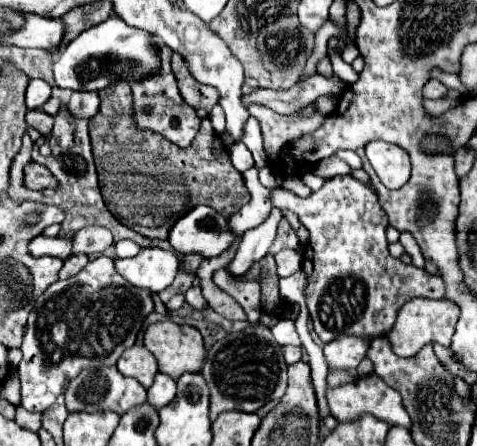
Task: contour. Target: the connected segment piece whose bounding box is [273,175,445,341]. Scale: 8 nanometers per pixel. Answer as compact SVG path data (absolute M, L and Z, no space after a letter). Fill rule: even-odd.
M333 177L327 179L327 183L311 193L311 197L301 199L285 189L273 189L273 205L279 209L291 209L297 213L301 223L311 233L309 245L303 251L303 271L309 273L307 277L307 311L311 315L315 333L321 341L333 341L345 335L357 335L357 337L381 337L387 333L397 317L399 307L403 307L405 301L411 301L415 297L425 299L443 299L445 285L443 279L437 275L431 275L423 269L407 267L401 259L395 259L389 255L389 241L385 237L385 231L389 227L387 215L383 207L377 201L377 195L373 189L365 187L353 177Z

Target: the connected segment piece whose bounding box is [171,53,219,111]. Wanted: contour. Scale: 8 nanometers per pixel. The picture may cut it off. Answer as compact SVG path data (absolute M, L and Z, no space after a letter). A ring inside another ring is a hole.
M173 53L171 69L173 69L173 75L177 77L177 87L185 102L193 105L195 109L207 109L207 111L211 111L213 105L219 101L217 89L195 81L193 75L189 73L189 69L185 67L183 59L177 53Z

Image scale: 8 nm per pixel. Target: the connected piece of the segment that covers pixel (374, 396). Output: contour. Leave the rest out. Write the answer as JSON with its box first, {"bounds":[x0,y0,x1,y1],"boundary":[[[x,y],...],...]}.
{"bounds":[327,373,411,429],"boundary":[[[375,373],[359,377],[353,383],[343,383],[337,387],[327,387],[327,401],[329,401],[329,409],[331,415],[345,423],[345,421],[355,421],[355,417],[363,415],[363,413],[371,413],[381,421],[387,421],[389,425],[401,425],[405,429],[411,429],[411,419],[401,403],[401,395],[395,389],[389,389]]]}

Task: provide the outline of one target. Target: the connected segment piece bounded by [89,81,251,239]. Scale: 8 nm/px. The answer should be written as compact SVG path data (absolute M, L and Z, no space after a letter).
M115 81L109 85L109 89L103 89L99 93L101 97L101 107L99 113L119 113L119 129L89 129L91 145L93 145L93 155L95 155L95 165L97 165L97 175L99 175L99 187L105 197L105 205L109 211L129 229L149 237L149 239L167 239L169 229L173 227L173 221L177 217L183 217L189 209L197 205L209 205L215 207L215 211L223 213L225 217L231 217L241 209L243 203L247 203L249 191L245 189L243 175L231 165L229 153L221 137L213 131L211 121L203 119L201 129L193 143L187 149L179 149L165 137L157 133L143 133L137 131L133 125L133 109L131 109L131 87L125 81Z

